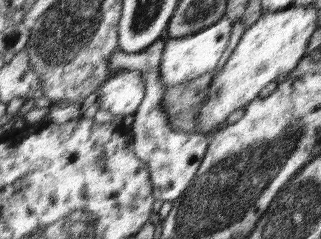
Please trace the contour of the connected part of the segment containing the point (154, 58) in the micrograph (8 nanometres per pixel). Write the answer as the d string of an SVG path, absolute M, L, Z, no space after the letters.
M164 31L164 34L148 48L132 54L114 49L108 59L112 75L130 69L142 72L143 81L146 84L146 95L140 103L139 110L134 113L134 124L130 129L133 141L130 142L130 146L135 156L148 167L152 195L161 204L167 201L172 203L183 196L187 191L187 186L193 182L196 172L199 171L200 164L204 162L207 148L210 146L210 137L202 133L174 131L168 127L168 115L161 108L161 102L170 86L159 80L159 66L164 45L168 39L168 33Z

